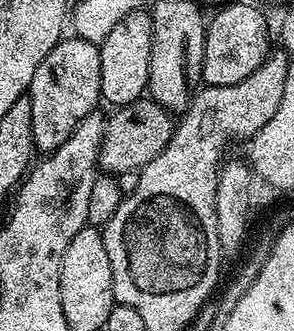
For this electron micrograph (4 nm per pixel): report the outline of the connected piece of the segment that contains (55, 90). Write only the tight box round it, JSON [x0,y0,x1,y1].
[27,34,102,154]

